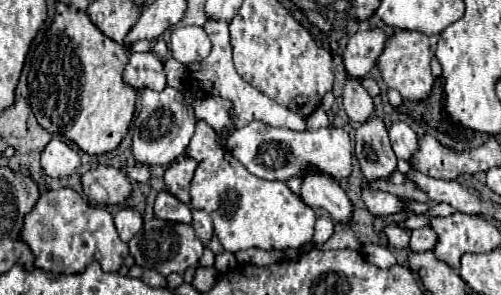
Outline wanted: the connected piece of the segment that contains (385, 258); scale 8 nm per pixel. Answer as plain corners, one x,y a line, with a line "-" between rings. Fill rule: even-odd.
370,244
370,246
364,246
362,248
362,254
366,256
368,262
380,266
380,268
386,268
386,266
392,266
396,262
396,258
392,256
392,252
388,250
388,246
382,246
382,244

